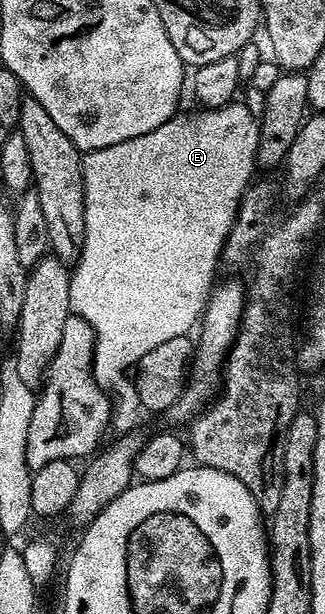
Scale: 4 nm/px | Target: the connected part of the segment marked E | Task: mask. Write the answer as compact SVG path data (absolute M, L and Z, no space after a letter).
M242 100L230 102L228 106L222 106L220 110L207 110L199 112L203 114L176 113L161 128L153 132L145 132L145 136L133 136L133 140L121 140L121 144L113 144L109 148L100 150L88 150L82 155L83 163L83 249L80 250L77 261L74 263L69 284L69 304L71 313L76 318L85 320L89 328L95 333L95 353L93 355L93 373L95 383L106 390L113 399L111 411L112 431L122 436L138 431L139 414L141 407L139 397L135 391L135 383L129 377L129 371L138 367L141 356L145 352L153 352L157 344L165 344L173 336L188 336L196 329L203 313L203 307L207 305L207 295L213 289L215 265L220 265L223 245L227 242L229 232L233 228L239 212L239 201L247 193L252 185L251 173L257 170L255 153L259 143L259 118L249 112L249 108Z

